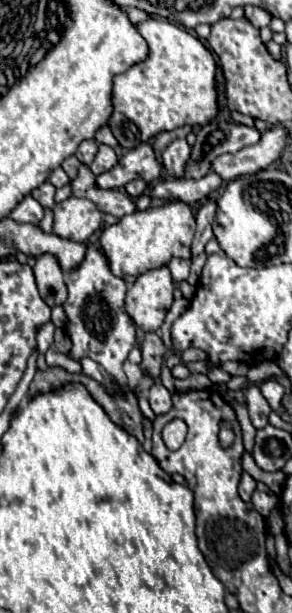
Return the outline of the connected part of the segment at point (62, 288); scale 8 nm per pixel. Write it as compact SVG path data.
M50 253L38 255L38 259L34 263L34 277L36 277L36 285L38 285L42 299L50 307L64 305L64 301L68 299L68 291L66 291L66 283L64 283L64 273L54 255L50 255Z

